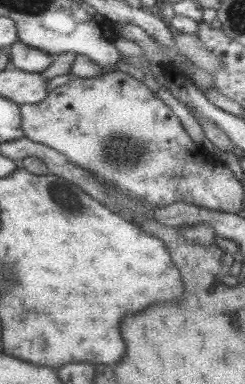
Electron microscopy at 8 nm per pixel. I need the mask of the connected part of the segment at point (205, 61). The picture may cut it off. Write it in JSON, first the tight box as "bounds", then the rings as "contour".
{"bounds":[173,31,221,74],"contour":[[[173,31],[175,50],[189,62],[212,74],[221,66],[221,62],[213,56],[213,52],[205,47],[196,34]]]}

